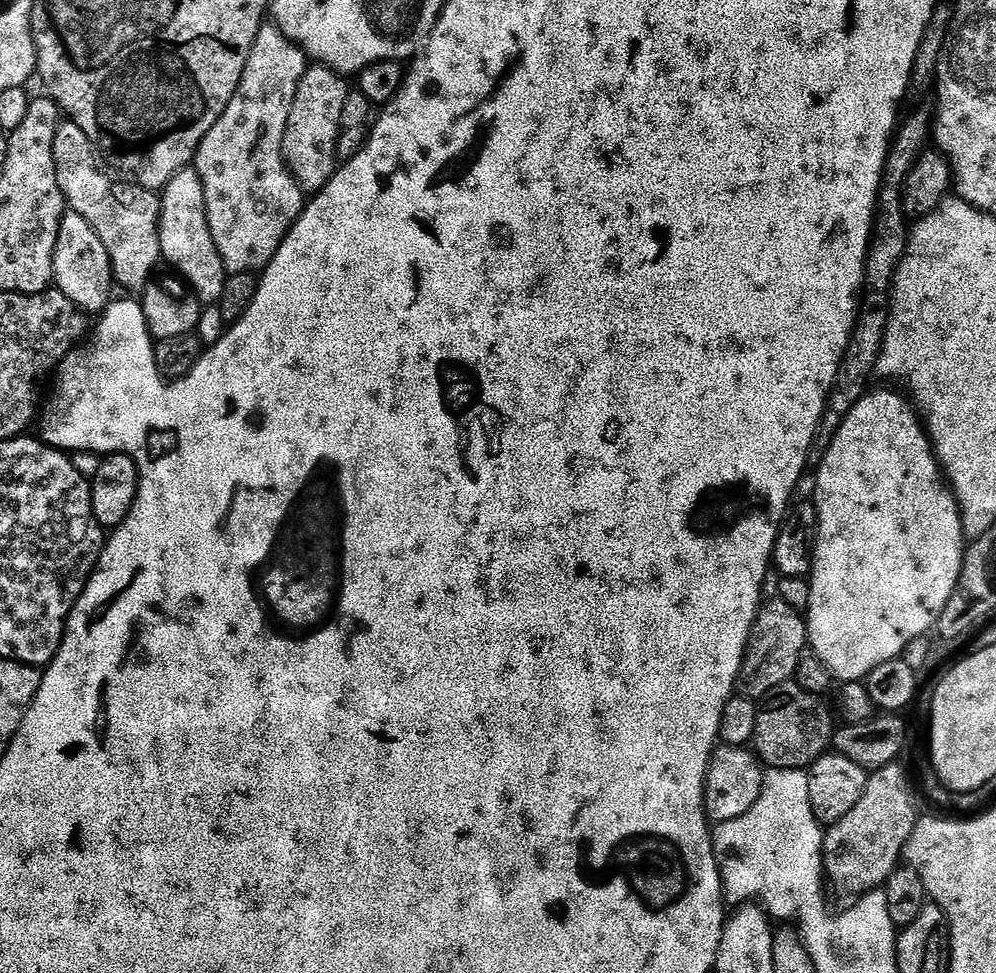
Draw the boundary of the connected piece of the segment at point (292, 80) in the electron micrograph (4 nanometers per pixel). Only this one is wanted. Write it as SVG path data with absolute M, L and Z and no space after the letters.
M254 50L250 54L250 58L246 62L246 70L242 74L242 82L238 86L238 90L234 94L234 98L226 106L226 110L222 114L222 118L218 118L218 122L214 122L214 126L210 130L210 134L206 134L206 138L201 142L200 147L196 149L196 158L194 167L198 175L202 178L202 186L204 187L204 201L206 202L206 218L210 226L210 234L214 238L214 246L218 246L218 254L224 263L224 270L229 274L233 273L259 273L267 268L270 261L274 258L274 254L278 254L278 250L282 246L282 242L287 238L288 231L296 224L296 219L306 207L306 192L297 182L296 177L290 171L286 163L284 154L284 139L286 138L286 126L290 122L290 110L294 106L294 94L298 94L298 82L302 82L302 78L306 74L306 70L310 67L310 57L303 50L292 50L296 52L260 52Z

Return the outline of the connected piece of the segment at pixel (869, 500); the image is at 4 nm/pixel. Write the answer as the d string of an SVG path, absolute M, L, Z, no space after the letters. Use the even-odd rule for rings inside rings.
M921 423L917 428L839 428L827 441L828 449L820 460L820 469L816 472L816 542L812 554L812 575L810 577L810 600L806 611L808 625L808 643L814 655L828 668L837 681L863 681L865 676L874 670L874 666L882 666L882 662L890 662L903 657L904 652L914 642L914 638L928 636L937 627L941 614L946 610L950 598L954 594L956 584L960 581L966 537L960 506L949 485L945 473L932 446L932 441Z

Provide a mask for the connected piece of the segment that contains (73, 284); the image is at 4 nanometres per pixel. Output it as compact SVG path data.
M65 211L60 223L52 275L59 292L66 294L66 298L70 298L70 302L74 302L85 313L100 314L113 299L114 277L110 254L106 254L106 246L102 246L102 238L98 238L90 222L86 222L86 218L82 218L77 212Z

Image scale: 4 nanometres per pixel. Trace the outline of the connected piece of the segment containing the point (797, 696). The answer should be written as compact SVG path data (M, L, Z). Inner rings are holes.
M777 682L774 690L759 701L754 722L754 734L751 743L756 744L754 752L768 768L802 768L809 769L820 756L829 751L834 740L833 709L823 704L821 697L812 692L807 692L802 685L795 682Z

